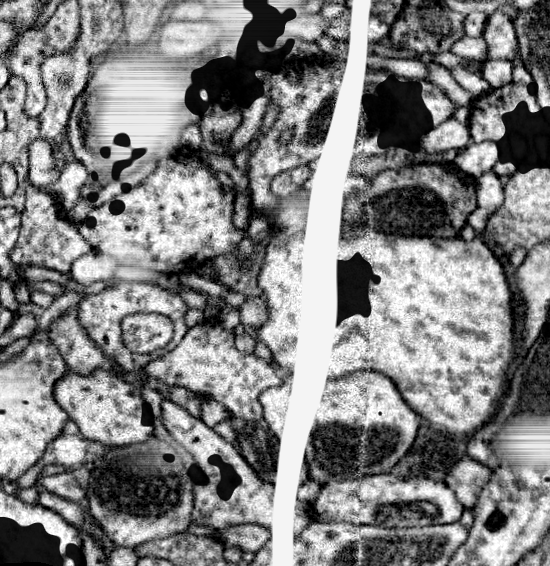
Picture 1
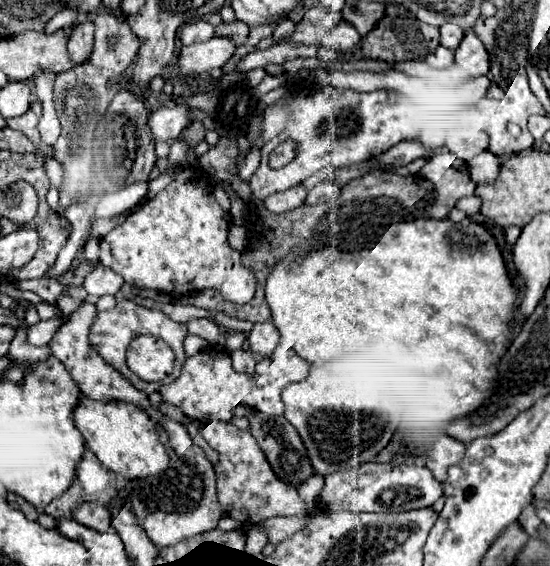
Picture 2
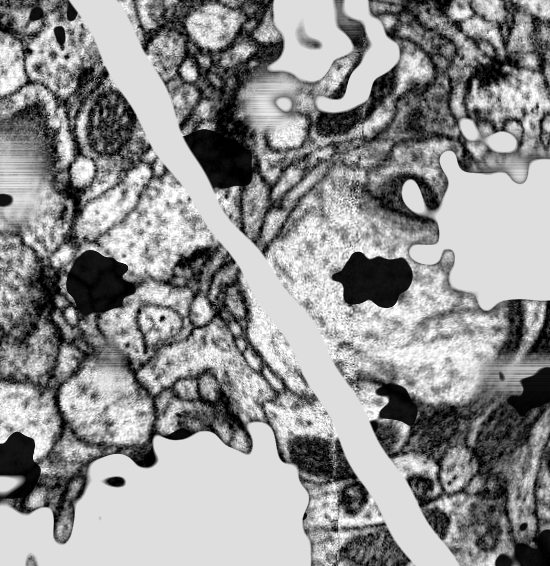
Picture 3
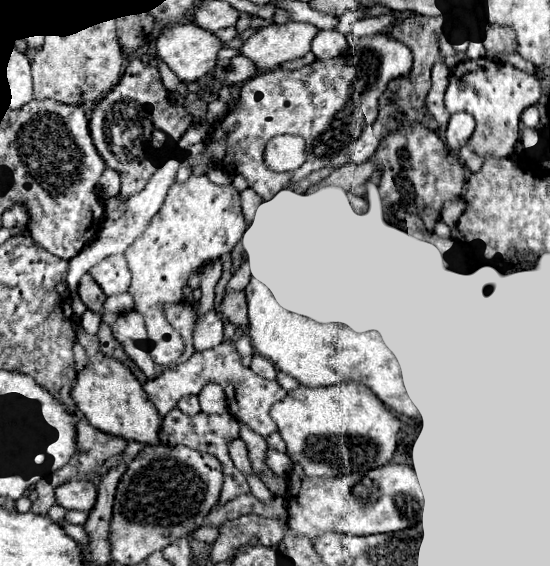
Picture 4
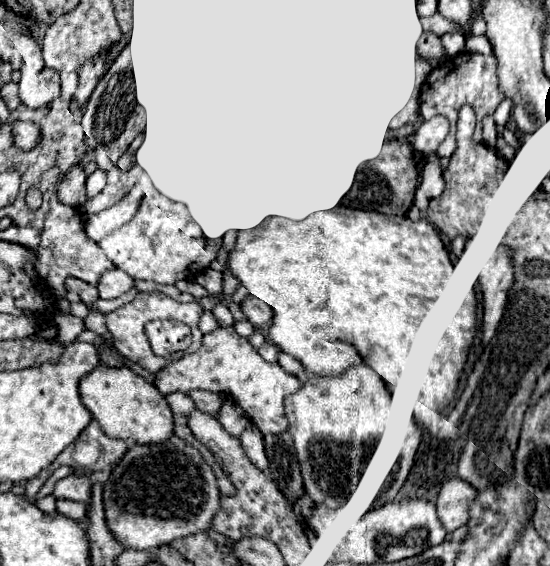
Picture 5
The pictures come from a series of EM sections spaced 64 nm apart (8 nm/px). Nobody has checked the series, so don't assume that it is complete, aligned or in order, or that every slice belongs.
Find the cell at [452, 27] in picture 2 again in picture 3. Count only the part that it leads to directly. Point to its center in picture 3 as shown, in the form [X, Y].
[461, 9]

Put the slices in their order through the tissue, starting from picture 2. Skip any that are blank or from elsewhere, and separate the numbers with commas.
2, 1, 5, 3, 4

